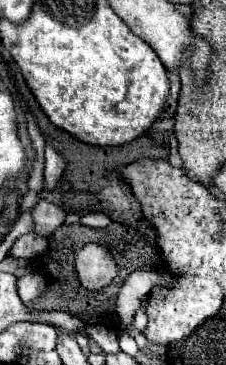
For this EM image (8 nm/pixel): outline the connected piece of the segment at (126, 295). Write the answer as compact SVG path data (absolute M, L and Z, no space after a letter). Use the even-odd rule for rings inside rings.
M149 270L149 272L133 272L127 276L127 280L123 282L123 286L119 288L119 294L117 294L117 314L120 318L120 324L117 334L128 333L129 336L135 338L137 346L139 348L145 348L149 346L149 340L144 334L138 332L133 326L133 316L137 312L137 308L141 306L141 300L151 292L151 288L155 284L161 284L161 274ZM132 331L136 331L136 334L132 334Z

